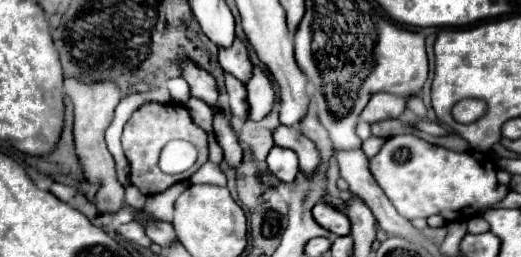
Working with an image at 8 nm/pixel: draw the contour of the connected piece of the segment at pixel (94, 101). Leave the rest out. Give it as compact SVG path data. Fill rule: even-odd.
M74 78L64 80L64 92L74 102L74 140L76 140L76 154L82 162L84 174L90 184L94 184L94 182L102 184L94 202L96 202L98 210L114 214L124 204L124 186L116 180L114 158L110 156L110 152L106 148L104 130L112 122L114 108L122 100L122 92L118 92L118 86L114 84L114 80L100 80L98 84L82 84L82 80L74 80Z

